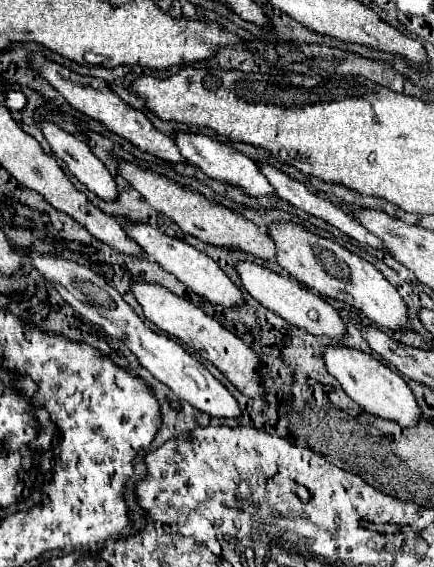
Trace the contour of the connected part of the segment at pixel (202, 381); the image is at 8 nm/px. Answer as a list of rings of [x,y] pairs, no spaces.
[[[29,253],[31,265],[39,269],[45,279],[55,285],[55,289],[61,293],[61,297],[85,319],[97,323],[103,327],[105,333],[111,337],[119,339],[125,343],[125,347],[139,359],[139,363],[161,383],[165,383],[179,399],[191,403],[199,411],[211,415],[211,417],[227,417],[227,419],[241,419],[243,411],[235,397],[227,391],[223,383],[219,383],[207,369],[205,365],[187,353],[179,343],[169,339],[167,335],[151,331],[139,317],[137,313],[123,301],[123,297],[107,283],[103,281],[93,269],[83,267],[79,263],[59,259],[53,255],[41,255],[41,253]]]

